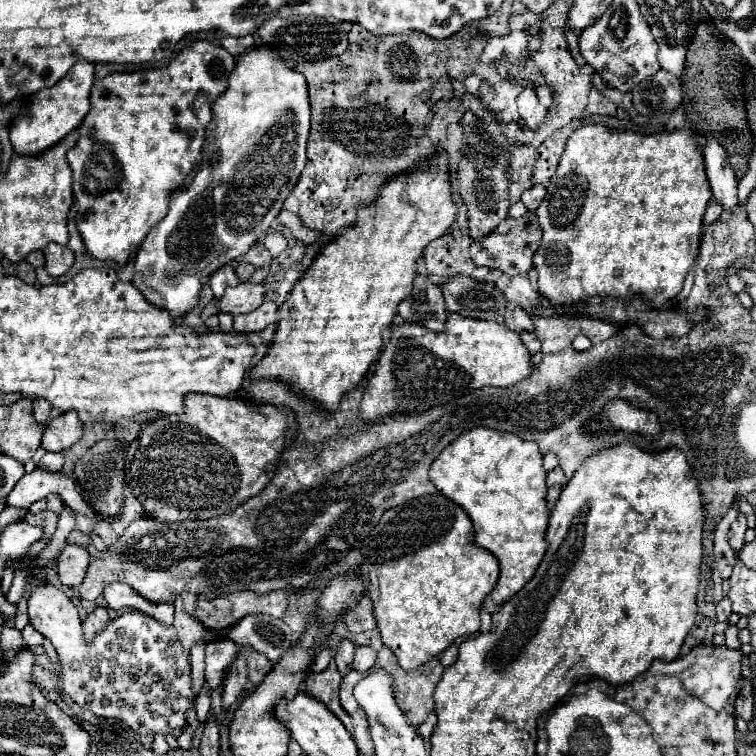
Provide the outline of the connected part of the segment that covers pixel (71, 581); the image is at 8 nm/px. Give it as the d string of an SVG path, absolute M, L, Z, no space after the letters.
M68 544L56 562L56 572L58 572L60 582L70 588L80 586L80 582L86 574L86 568L88 568L88 560L90 558L88 558L88 552L84 546Z

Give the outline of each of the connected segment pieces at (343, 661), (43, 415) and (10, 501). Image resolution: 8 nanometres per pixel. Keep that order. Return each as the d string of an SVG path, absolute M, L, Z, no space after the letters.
M342 638L342 640L338 642L334 660L336 660L336 666L338 666L338 672L340 672L340 674L346 674L346 672L352 670L352 668L350 668L350 658L352 658L352 654L354 654L354 648L356 648L356 644L354 644L354 640L350 640L350 638Z
M34 398L34 420L38 422L38 424L44 424L46 420L48 420L48 416L50 416L50 404L46 404L46 400L42 400L42 398Z
M38 468L32 474L24 474L16 482L14 490L6 498L6 506L28 510L32 502L36 502L40 498L46 498L52 492L60 494L60 498L74 512L84 514L92 522L100 522L98 512L94 512L94 508L90 508L90 504L80 496L80 492L76 490L76 486L70 478L62 476L60 472L46 472L46 470L38 470Z

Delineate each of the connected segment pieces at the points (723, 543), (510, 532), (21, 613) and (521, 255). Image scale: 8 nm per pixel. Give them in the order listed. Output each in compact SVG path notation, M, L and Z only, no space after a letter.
M734 504L734 506L722 516L722 520L718 522L716 532L714 532L714 560L716 560L716 568L720 570L722 578L730 578L730 572L732 572L732 568L734 568L734 564L736 564L736 554L734 554L734 550L730 548L726 536L728 536L730 524L738 518L738 514L740 514L740 510L738 510L738 506Z
M474 428L460 434L452 444L430 466L430 482L446 498L456 502L474 524L474 542L492 552L500 562L500 576L490 592L494 604L504 604L510 600L536 572L548 544L544 532L548 528L550 510L546 508L546 470L542 468L542 454L536 442L526 442L510 432L500 432L492 428Z
M24 594L24 598L18 602L18 610L14 616L14 628L22 630L26 624L28 624L28 616L26 616L26 594Z
M526 212L522 218L504 218L498 228L494 228L490 234L486 234L482 240L474 240L470 246L470 256L478 266L496 268L508 276L526 274L532 268L532 256L538 248L540 240L540 228L536 222L534 212Z

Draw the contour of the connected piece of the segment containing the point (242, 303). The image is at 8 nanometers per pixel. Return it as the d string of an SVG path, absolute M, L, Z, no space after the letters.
M240 282L234 288L226 288L224 296L218 298L218 312L230 316L252 312L254 308L258 308L258 304L262 304L264 292L266 290L254 282Z

